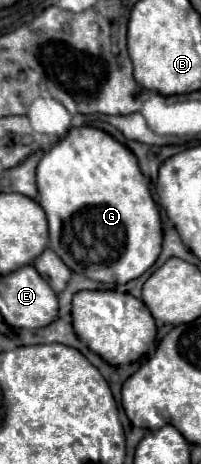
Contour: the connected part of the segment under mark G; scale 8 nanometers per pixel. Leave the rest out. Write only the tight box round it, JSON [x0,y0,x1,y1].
[36,125,162,283]

